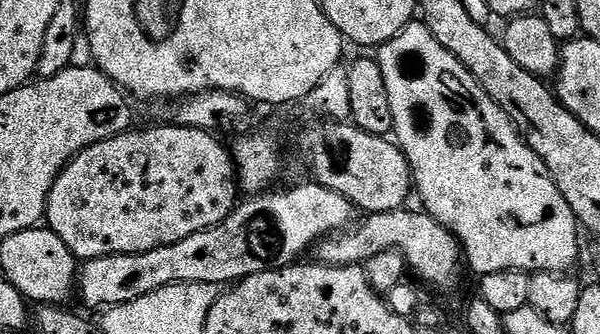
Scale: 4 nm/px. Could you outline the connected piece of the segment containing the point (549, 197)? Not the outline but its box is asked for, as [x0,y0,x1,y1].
[378,19,580,275]

